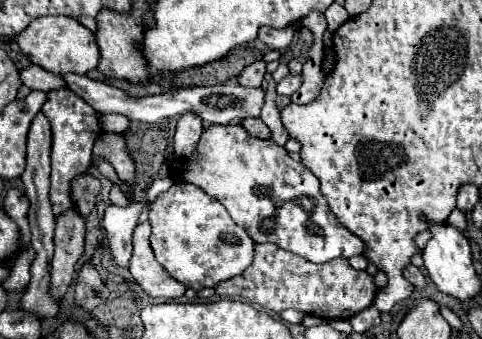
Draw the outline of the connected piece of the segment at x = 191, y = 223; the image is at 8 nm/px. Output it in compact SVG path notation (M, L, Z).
M185 182L173 184L167 192L159 194L149 210L149 222L153 226L151 232L151 248L155 252L157 262L181 284L193 288L195 292L203 288L215 288L219 282L229 280L241 274L253 262L253 246L255 242L249 240L247 232L233 222L227 210L219 204L219 200L205 194L201 188Z

